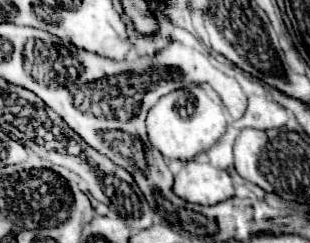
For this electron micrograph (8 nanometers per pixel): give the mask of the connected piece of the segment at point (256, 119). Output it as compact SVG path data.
M251 97L247 113L233 125L239 129L255 127L255 129L267 131L267 129L283 127L289 121L289 117L291 117L291 113L285 107L281 107L279 103L275 103L267 97Z

